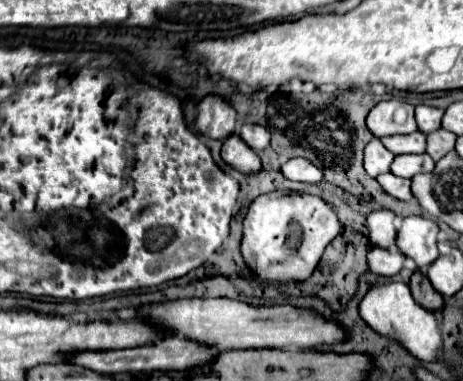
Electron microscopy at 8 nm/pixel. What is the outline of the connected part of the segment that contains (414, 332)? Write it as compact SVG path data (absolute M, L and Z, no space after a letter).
M391 282L391 284L375 284L367 290L363 300L359 302L359 316L379 334L393 338L401 342L415 358L433 362L439 356L441 348L441 336L439 326L427 308L423 308L411 294L409 286L403 282Z

